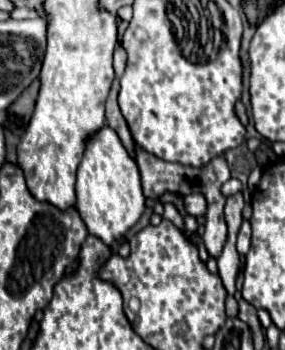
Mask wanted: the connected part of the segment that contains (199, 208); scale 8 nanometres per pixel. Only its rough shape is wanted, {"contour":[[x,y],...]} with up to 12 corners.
{"contour":[[201,193],[185,197],[185,209],[193,217],[207,211],[207,199]]}

